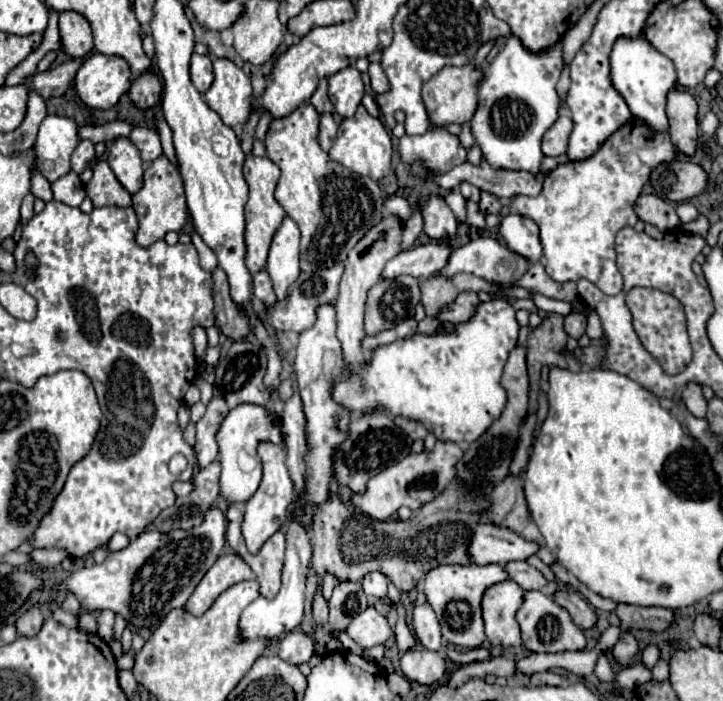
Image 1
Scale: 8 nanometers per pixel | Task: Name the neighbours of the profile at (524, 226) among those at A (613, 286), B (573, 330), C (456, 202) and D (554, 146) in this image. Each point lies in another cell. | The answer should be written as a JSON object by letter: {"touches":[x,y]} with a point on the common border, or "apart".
{"A":{"touches":[536,226]},"B":"apart","C":"apart","D":"apart"}

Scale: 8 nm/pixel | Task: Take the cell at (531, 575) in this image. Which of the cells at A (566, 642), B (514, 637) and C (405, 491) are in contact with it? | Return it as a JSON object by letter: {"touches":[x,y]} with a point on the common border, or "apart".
{"A":{"touches":[533,589]},"B":{"touches":[518,584]},"C":"apart"}

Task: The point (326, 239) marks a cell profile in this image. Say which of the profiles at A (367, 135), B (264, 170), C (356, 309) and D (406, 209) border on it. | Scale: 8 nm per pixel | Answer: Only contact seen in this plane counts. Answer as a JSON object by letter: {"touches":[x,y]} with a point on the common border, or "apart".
{"A":{"touches":[351,170]},"B":{"touches":[277,184]},"C":{"touches":[363,237]},"D":{"touches":[383,206]}}

